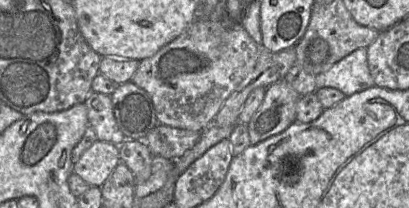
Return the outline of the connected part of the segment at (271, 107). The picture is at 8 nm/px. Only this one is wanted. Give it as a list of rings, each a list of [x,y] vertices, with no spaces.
[[[284,79],[266,88],[263,102],[247,123],[250,145],[256,145],[267,138],[286,130],[296,120],[296,103],[301,96]]]

